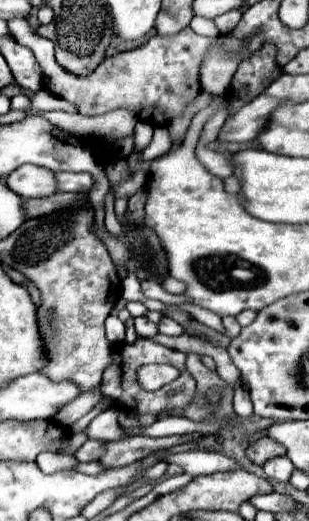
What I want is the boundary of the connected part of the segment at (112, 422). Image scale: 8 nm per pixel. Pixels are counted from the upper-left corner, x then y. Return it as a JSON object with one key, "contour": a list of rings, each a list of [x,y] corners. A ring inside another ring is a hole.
{"contour":[[[111,407],[103,411],[99,417],[91,421],[91,425],[85,429],[85,433],[91,439],[103,439],[103,441],[119,441],[125,437],[123,429],[117,425],[117,409]]]}

